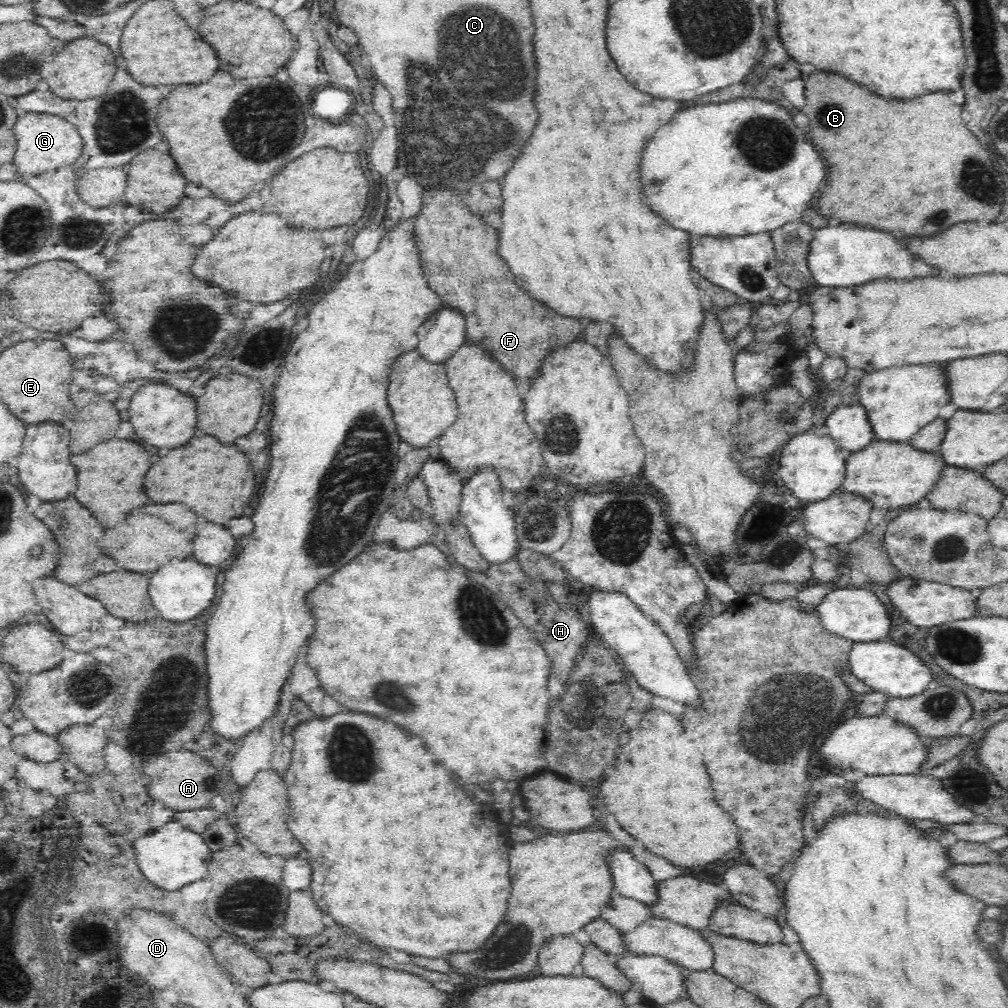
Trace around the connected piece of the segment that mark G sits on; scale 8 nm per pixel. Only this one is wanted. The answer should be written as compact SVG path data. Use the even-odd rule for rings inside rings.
M25 113L17 118L13 128L17 149L13 163L20 175L41 175L42 172L56 171L76 162L85 146L81 133L69 120L61 116L44 113Z

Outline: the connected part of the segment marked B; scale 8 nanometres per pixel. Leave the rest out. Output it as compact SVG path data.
M818 72L818 74L812 74L805 82L806 106L801 108L802 113L810 118L810 140L812 142L842 142L842 144L814 144L814 148L824 156L824 160L828 164L826 186L818 198L818 212L820 214L824 214L826 218L842 218L844 222L854 222L854 224L872 224L872 226L884 228L888 232L904 230L906 236L930 236L930 234L942 232L944 228L954 226L956 222L972 222L972 220L980 220L980 218L988 218L988 220L984 220L985 222L997 222L1006 198L1005 184L1002 183L1000 172L994 167L988 150L984 149L986 136L983 130L982 138L980 138L982 144L980 144L976 140L976 136L962 122L960 110L963 110L963 107L952 104L950 96L946 92L926 94L926 96L920 96L918 100L884 100L884 98L868 92L866 88L854 84L852 80L846 80L836 74Z

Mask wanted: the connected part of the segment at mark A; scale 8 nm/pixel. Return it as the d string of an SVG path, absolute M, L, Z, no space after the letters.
M187 750L166 752L162 756L150 758L144 764L144 772L150 776L148 792L156 800L162 801L173 811L196 810L210 806L210 800L220 793L222 777L220 770L206 762L202 756Z

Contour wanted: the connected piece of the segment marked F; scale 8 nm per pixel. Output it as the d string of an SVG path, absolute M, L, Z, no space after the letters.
M450 190L424 192L424 204L415 224L415 241L424 276L438 298L462 315L466 327L466 343L486 348L486 354L490 352L488 355L494 356L516 380L532 380L538 376L546 356L549 358L558 347L568 347L576 341L576 336L581 333L580 322L550 312L550 307L546 308L544 303L530 298L526 291L514 284L510 266L502 256L498 256L496 230L484 224L478 216L472 216L464 204L466 202L462 202L462 198Z

